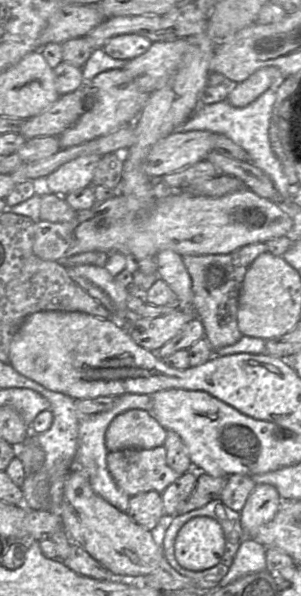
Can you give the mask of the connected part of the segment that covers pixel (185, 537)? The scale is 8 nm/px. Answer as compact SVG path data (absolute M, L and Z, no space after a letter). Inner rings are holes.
M198 516L179 530L174 545L178 563L191 571L203 571L221 562L225 537L221 525L208 516Z

